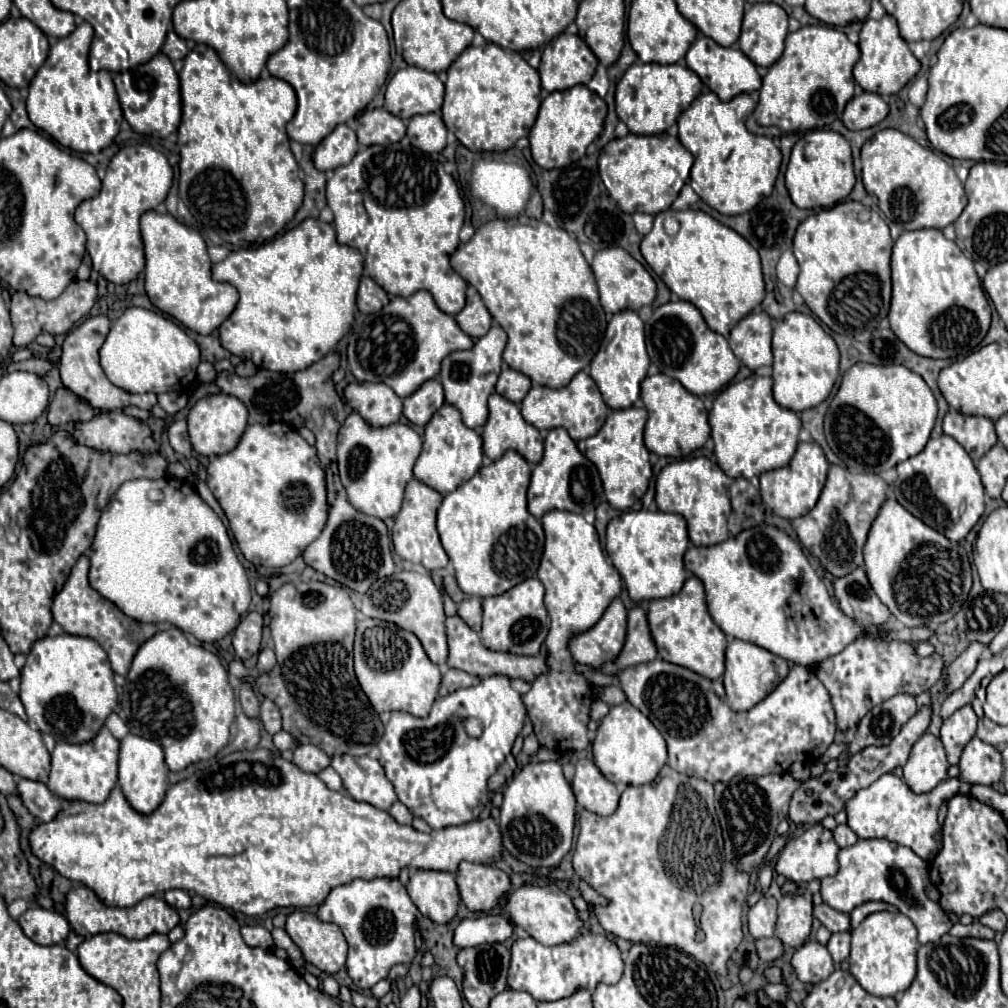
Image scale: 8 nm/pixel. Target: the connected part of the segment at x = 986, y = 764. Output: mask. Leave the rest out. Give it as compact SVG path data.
M972 737L960 759L960 779L970 785L994 785L1002 779L1002 773L1000 751L994 745Z

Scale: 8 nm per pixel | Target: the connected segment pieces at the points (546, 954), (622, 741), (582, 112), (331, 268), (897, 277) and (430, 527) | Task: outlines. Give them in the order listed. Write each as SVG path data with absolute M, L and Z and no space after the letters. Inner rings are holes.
M586 933L586 935L578 935L570 943L562 943L562 945L554 945L554 947L546 947L546 945L538 943L536 939L526 937L526 939L516 939L512 943L508 987L516 989L516 991L526 991L536 1001L558 1001L558 999L564 999L564 997L572 995L578 989L588 989L592 993L598 983L618 983L620 977L622 977L622 971L624 971L624 963L622 963L622 957L620 957L620 949L604 935Z
M624 701L622 705L612 707L610 713L600 721L596 739L592 743L592 753L594 763L608 781L624 785L646 785L654 781L666 763L666 741L646 715Z
M574 85L570 89L550 93L542 101L538 119L530 131L530 149L534 161L544 169L566 167L578 161L586 153L588 145L600 135L606 113L608 109L604 99L590 91L586 85Z
M306 219L298 227L256 249L232 251L224 261L212 267L212 277L216 281L226 281L240 293L234 313L220 327L222 347L232 355L252 361L258 369L278 373L304 371L312 363L326 357L326 353L332 351L348 333L354 321L356 289L363 267L364 257L360 251L348 245L338 245L334 227L320 219Z
M904 231L892 249L891 280L892 295L888 313L890 327L904 345L910 345L910 349L914 349L914 353L922 353L922 357L934 359L964 359L980 347L980 341L986 337L990 327L990 303L974 271L974 263L954 241L944 239L942 231Z
M412 479L406 485L404 503L402 503L400 513L396 515L396 523L392 529L392 543L394 543L396 553L402 559L412 561L412 563L420 563L428 571L439 569L432 571L432 573L443 578L448 573L445 568L442 569L448 565L448 555L446 555L446 551L440 543L440 537L438 537L438 531L436 531L436 511L440 507L440 503L442 503L442 495L438 491L434 491L432 487L424 485L418 479Z

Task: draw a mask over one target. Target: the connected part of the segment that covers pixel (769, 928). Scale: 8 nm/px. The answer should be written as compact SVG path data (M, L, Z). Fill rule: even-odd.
M760 897L760 901L748 909L748 931L754 939L774 935L776 907L778 901L774 897Z

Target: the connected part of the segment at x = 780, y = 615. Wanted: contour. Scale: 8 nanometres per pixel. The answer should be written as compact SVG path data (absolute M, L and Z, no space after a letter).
M756 525L712 547L692 545L684 565L704 583L708 611L728 639L754 643L796 665L818 665L866 633L834 605L802 547L772 525Z

